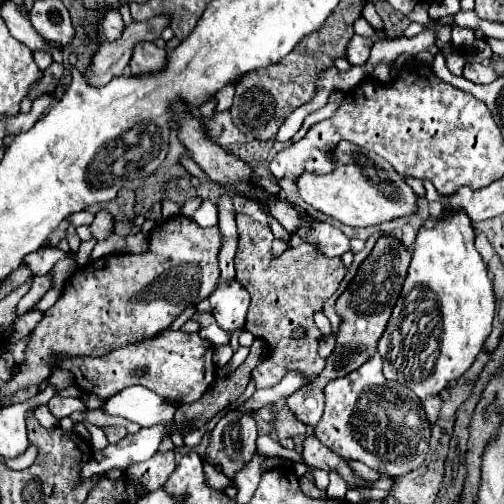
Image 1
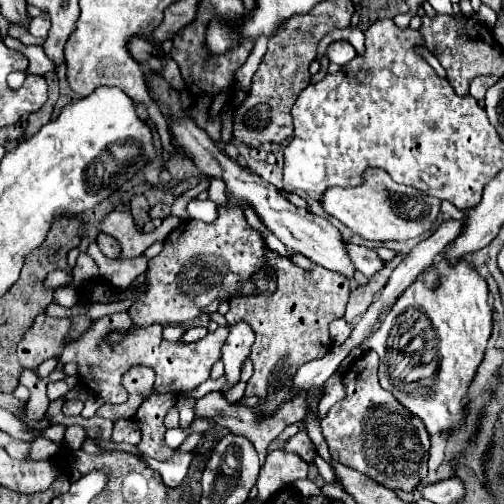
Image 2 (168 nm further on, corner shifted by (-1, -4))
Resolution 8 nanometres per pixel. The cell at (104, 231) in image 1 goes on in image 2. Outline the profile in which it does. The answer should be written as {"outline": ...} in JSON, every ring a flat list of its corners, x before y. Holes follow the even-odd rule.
{"outline":[[99,233,97,245,99,245,101,253,103,253,105,257,109,257,109,259,117,259,117,257,121,255,121,245,117,243,117,239,113,239,113,237,107,235,107,233]]}

